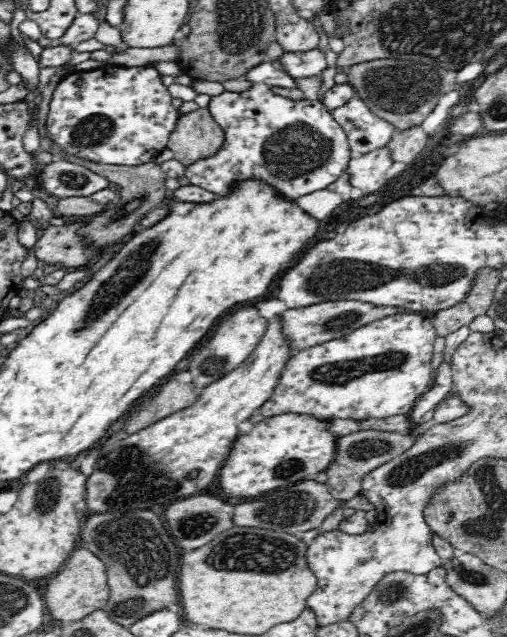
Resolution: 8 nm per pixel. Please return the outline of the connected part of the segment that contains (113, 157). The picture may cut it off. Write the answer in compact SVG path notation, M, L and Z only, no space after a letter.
M104 65L88 71L71 71L56 85L49 103L46 135L67 155L87 159L104 166L138 166L153 162L175 129L179 113L172 103L173 97L161 82L162 75L153 65Z

